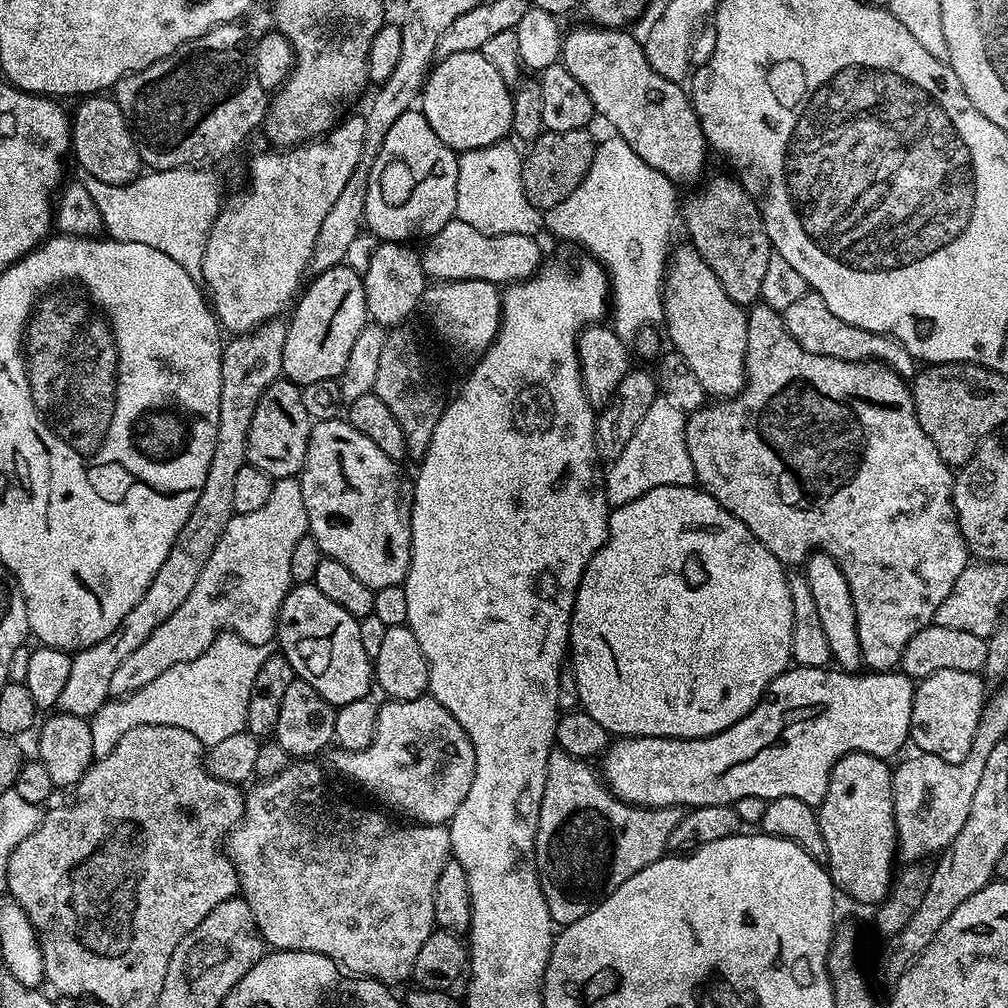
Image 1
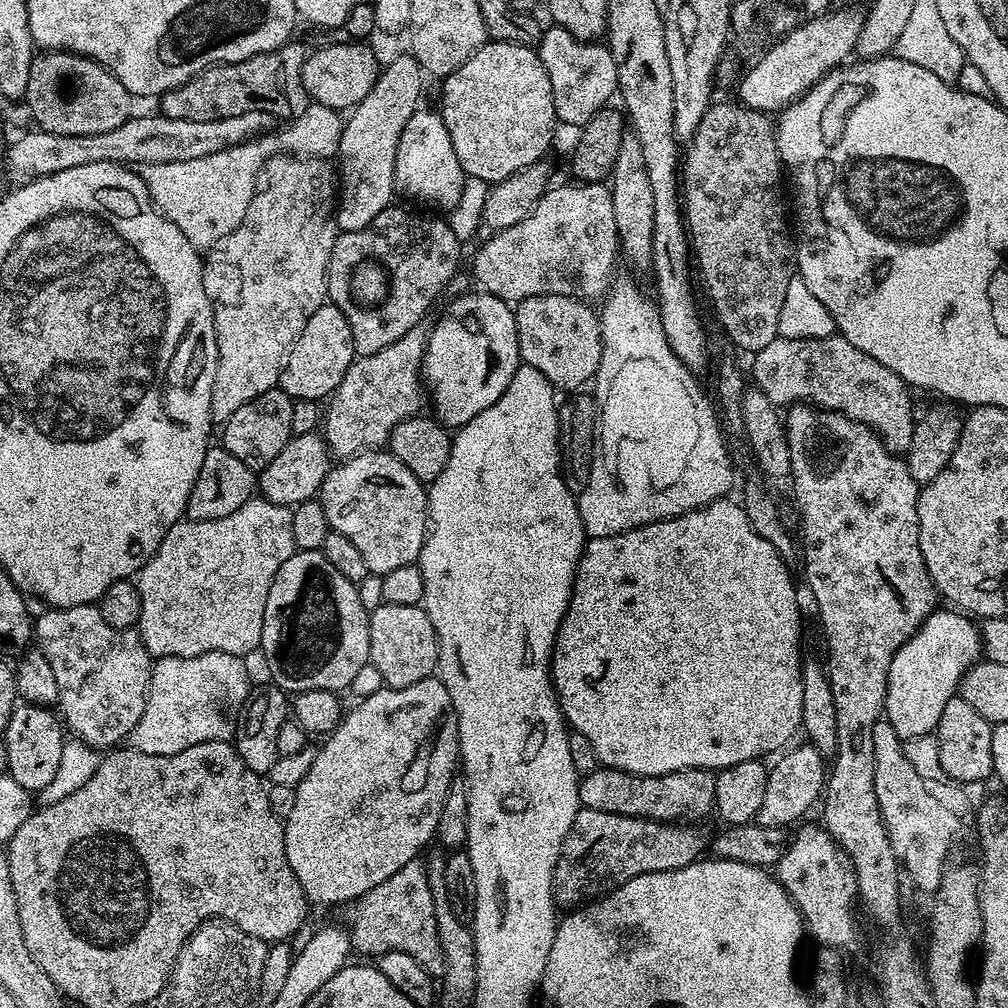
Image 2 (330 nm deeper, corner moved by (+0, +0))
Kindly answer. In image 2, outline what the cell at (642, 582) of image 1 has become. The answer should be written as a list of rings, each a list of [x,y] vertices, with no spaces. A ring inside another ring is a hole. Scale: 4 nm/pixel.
[[[721,498],[704,505],[702,508],[693,508],[690,512],[684,512],[680,516],[673,516],[670,520],[656,520],[653,524],[641,524],[634,530],[626,530],[622,534],[613,536],[593,536],[584,545],[584,554],[578,562],[576,571],[576,581],[572,587],[572,597],[568,603],[566,614],[560,623],[560,629],[556,635],[556,645],[552,648],[552,686],[556,689],[556,698],[560,702],[560,711],[564,714],[564,719],[570,725],[571,731],[586,734],[590,738],[590,746],[594,746],[594,754],[597,761],[603,767],[617,768],[623,772],[633,772],[639,776],[661,776],[667,772],[681,772],[684,768],[706,768],[709,770],[719,770],[726,766],[734,766],[738,762],[747,760],[760,760],[767,752],[779,753],[785,747],[784,743],[791,738],[795,732],[801,731],[802,725],[802,678],[800,670],[802,667],[802,655],[800,656],[800,604],[796,601],[796,588],[792,585],[792,576],[789,565],[784,563],[784,559],[750,526],[750,518],[746,518],[743,507],[736,504],[732,498]]]

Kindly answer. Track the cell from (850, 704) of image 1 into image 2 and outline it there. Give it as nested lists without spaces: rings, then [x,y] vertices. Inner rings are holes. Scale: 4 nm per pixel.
[[[933,610],[928,615],[922,627],[894,654],[894,662],[890,662],[884,712],[886,719],[891,722],[896,733],[900,735],[901,741],[935,733],[938,718],[942,718],[942,710],[946,706],[946,702],[950,702],[950,698],[957,695],[959,680],[964,672],[977,663],[982,656],[979,629],[974,624],[972,626],[971,622],[973,623],[973,621],[967,615],[956,610],[940,611]]]

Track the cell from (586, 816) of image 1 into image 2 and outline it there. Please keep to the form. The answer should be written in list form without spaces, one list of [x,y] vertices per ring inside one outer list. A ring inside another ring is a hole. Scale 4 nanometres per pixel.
[[[581,807],[552,871],[552,898],[557,909],[575,910],[642,874],[669,872],[695,864],[705,855],[706,840],[704,844],[703,834],[684,823],[688,822],[647,820]]]

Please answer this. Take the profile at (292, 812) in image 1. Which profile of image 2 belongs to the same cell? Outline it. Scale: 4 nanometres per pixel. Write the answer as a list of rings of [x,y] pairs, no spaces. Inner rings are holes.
[[[423,859],[406,862],[406,866],[398,870],[398,874],[390,874],[386,882],[374,886],[374,890],[361,896],[353,908],[356,909],[352,912],[350,941],[351,947],[364,955],[361,957],[379,958],[387,952],[402,950],[402,954],[410,954],[410,958],[415,958],[427,972],[443,972],[444,955],[438,942],[434,902],[427,884],[427,870]]]

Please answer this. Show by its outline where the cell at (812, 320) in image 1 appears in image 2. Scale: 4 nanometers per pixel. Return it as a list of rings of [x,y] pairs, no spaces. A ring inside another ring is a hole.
[[[779,335],[770,346],[762,346],[762,350],[754,353],[751,360],[755,387],[766,394],[772,404],[791,406],[807,402],[818,408],[829,408],[831,412],[841,412],[872,429],[890,451],[907,453],[917,422],[914,412],[912,416],[913,393],[909,385],[894,374],[894,370],[882,366],[878,358],[862,354],[862,350],[844,336],[786,338]]]

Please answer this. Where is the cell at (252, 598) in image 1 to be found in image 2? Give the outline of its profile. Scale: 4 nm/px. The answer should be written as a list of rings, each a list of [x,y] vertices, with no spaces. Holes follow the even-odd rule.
[[[253,498],[246,502],[246,506],[238,506],[234,514],[226,514],[226,518],[217,520],[189,520],[182,518],[176,525],[168,531],[166,538],[162,538],[162,546],[149,558],[140,569],[138,579],[135,581],[137,590],[141,594],[141,616],[138,623],[140,640],[146,646],[148,655],[153,658],[161,656],[181,656],[190,658],[191,656],[201,656],[207,652],[225,652],[245,658],[259,649],[262,638],[262,622],[264,621],[264,611],[266,610],[266,594],[270,594],[270,582],[274,582],[274,574],[290,558],[293,552],[297,551],[294,542],[294,529],[290,526],[292,521],[292,508],[286,504],[275,504],[263,498]]]

